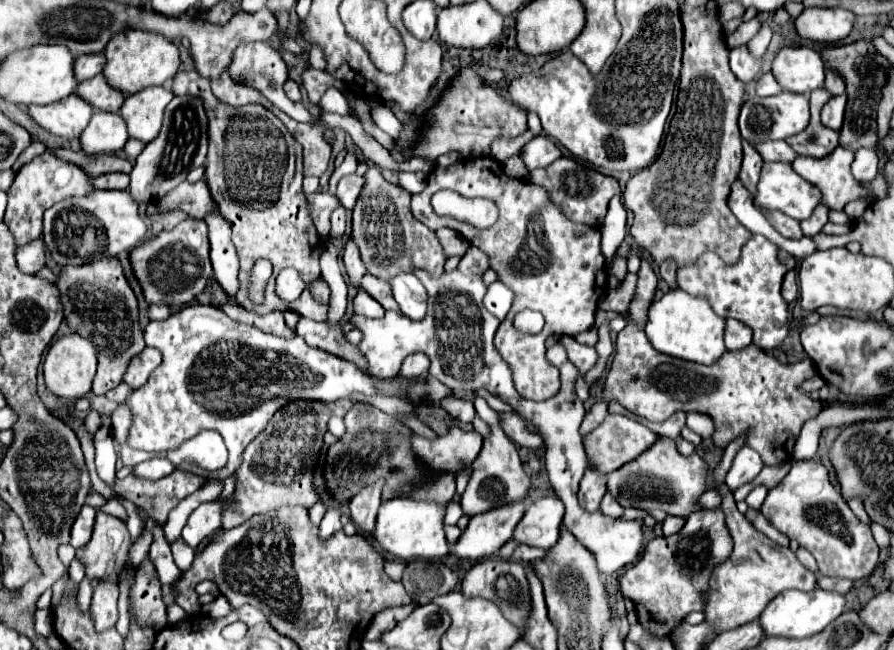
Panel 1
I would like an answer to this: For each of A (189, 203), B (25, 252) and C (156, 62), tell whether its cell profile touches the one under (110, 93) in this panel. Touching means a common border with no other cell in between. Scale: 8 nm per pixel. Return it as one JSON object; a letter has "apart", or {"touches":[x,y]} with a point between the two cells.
{"A":"apart","B":"apart","C":{"touches":[113,84]}}

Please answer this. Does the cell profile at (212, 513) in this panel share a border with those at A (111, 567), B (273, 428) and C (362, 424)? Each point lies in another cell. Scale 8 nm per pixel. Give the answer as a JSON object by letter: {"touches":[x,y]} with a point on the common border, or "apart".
{"A":"apart","B":{"touches":[225,509]},"C":"apart"}

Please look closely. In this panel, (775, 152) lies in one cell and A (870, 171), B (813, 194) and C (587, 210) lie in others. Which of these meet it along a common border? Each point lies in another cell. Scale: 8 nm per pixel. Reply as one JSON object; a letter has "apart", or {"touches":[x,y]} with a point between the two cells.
{"A":"apart","B":{"touches":[777,161]},"C":"apart"}

